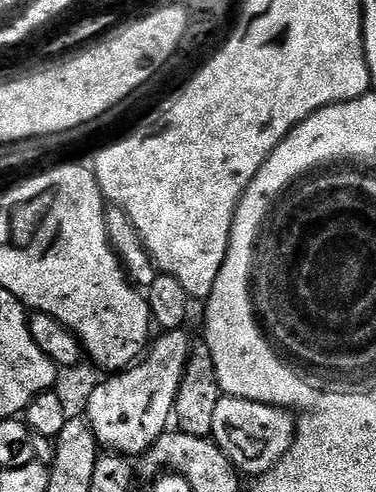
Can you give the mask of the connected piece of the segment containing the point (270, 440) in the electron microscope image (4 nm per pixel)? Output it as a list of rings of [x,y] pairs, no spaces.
[[[220,397],[213,411],[213,440],[244,475],[258,476],[272,470],[295,442],[296,415],[282,406],[244,398]]]

